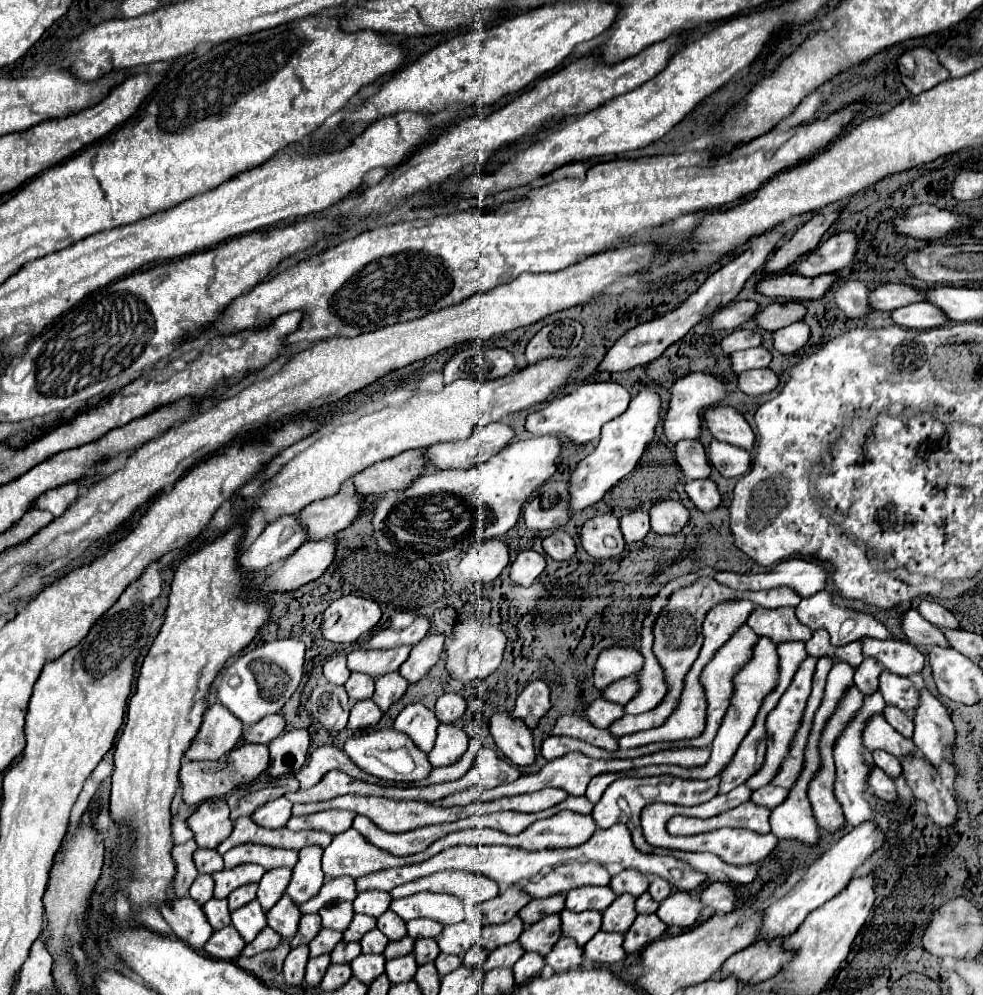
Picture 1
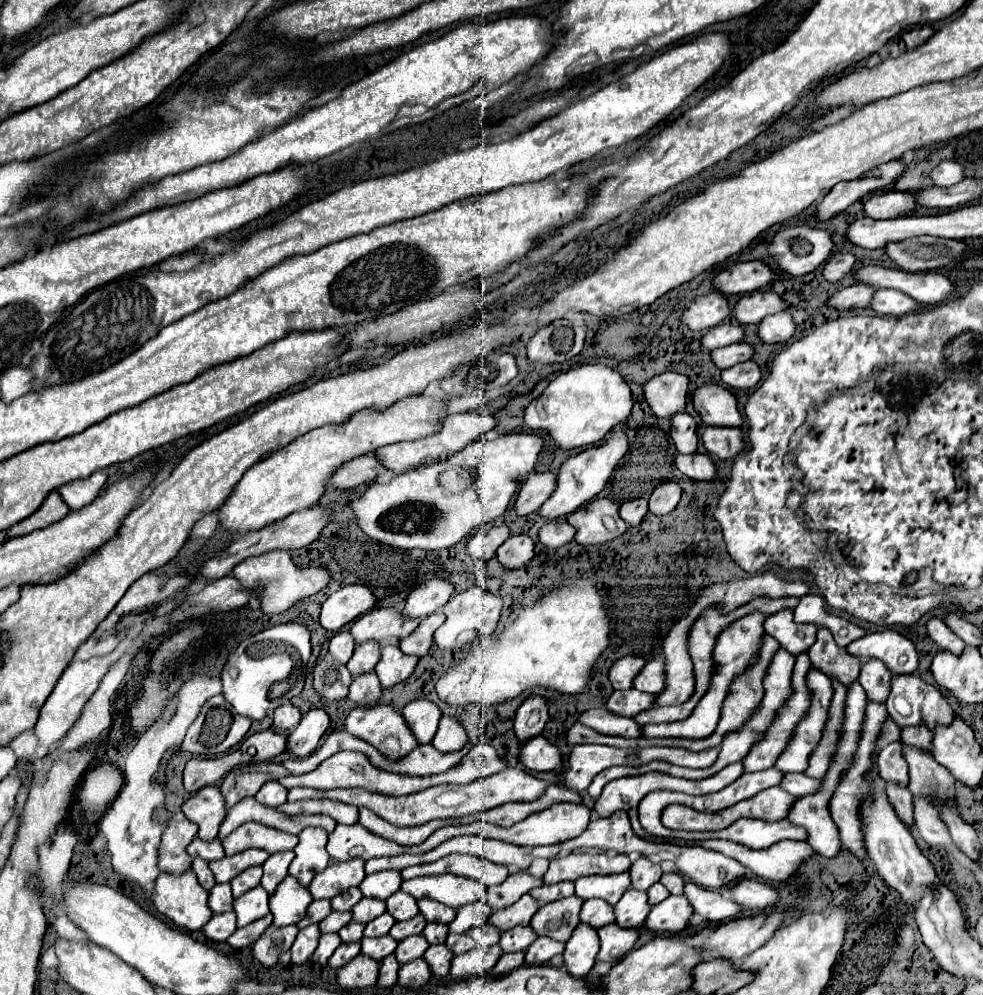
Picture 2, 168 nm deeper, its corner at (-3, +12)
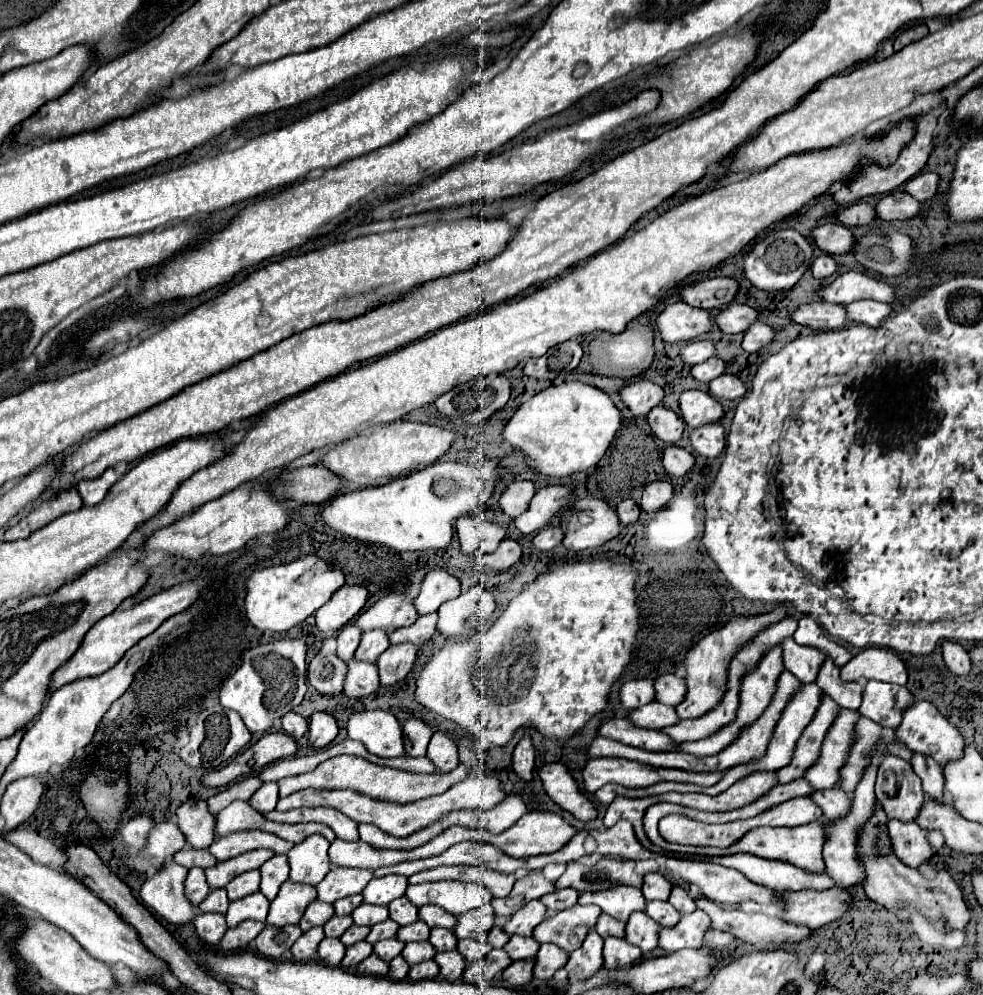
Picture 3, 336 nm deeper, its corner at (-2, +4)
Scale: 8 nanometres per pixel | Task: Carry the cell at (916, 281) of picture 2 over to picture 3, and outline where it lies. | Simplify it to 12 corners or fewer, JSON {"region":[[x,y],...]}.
{"region":[[861,271],[839,275],[819,293],[849,305],[859,299],[897,301],[891,283]]}

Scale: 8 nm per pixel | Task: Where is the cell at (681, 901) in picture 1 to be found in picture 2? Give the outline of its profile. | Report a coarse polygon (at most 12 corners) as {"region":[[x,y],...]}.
{"region":[[686,883],[684,895],[710,923],[734,921],[742,905]]}

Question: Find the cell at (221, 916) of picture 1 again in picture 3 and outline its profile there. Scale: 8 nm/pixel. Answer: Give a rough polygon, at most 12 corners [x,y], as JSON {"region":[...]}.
{"region":[[215,889],[199,905],[203,913],[227,913],[225,889]]}

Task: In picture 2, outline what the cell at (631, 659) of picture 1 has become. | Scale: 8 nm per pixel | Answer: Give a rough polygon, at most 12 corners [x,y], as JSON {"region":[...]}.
{"region":[[624,657],[610,669],[614,689],[632,689],[646,661]]}

